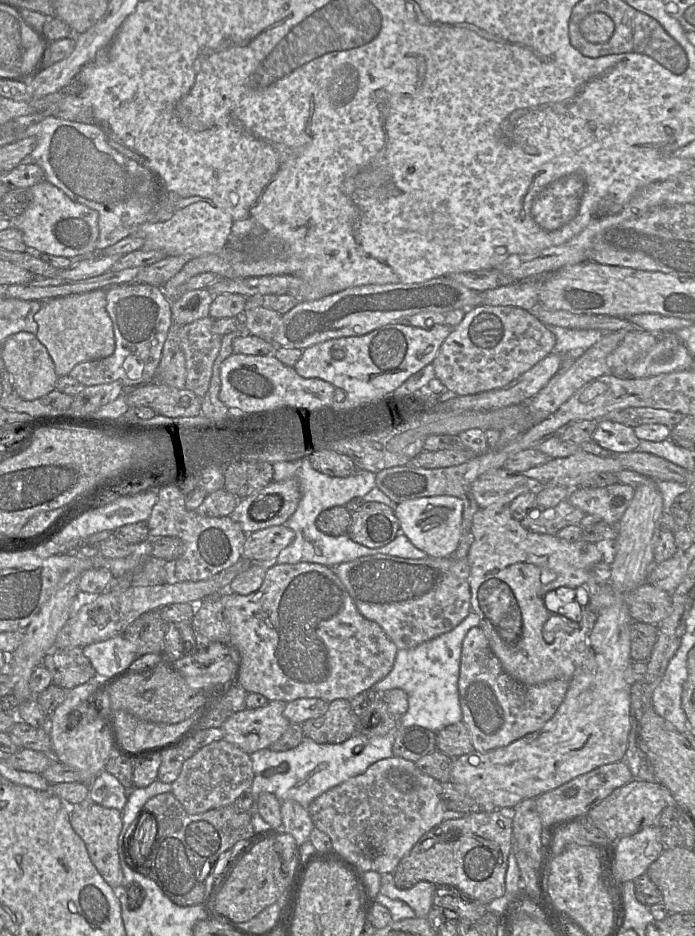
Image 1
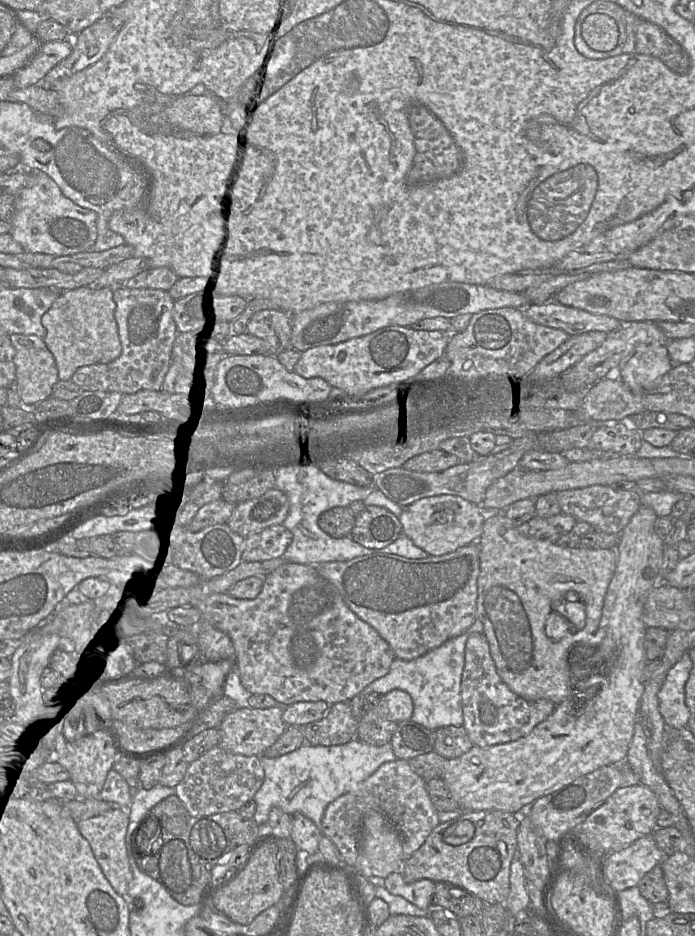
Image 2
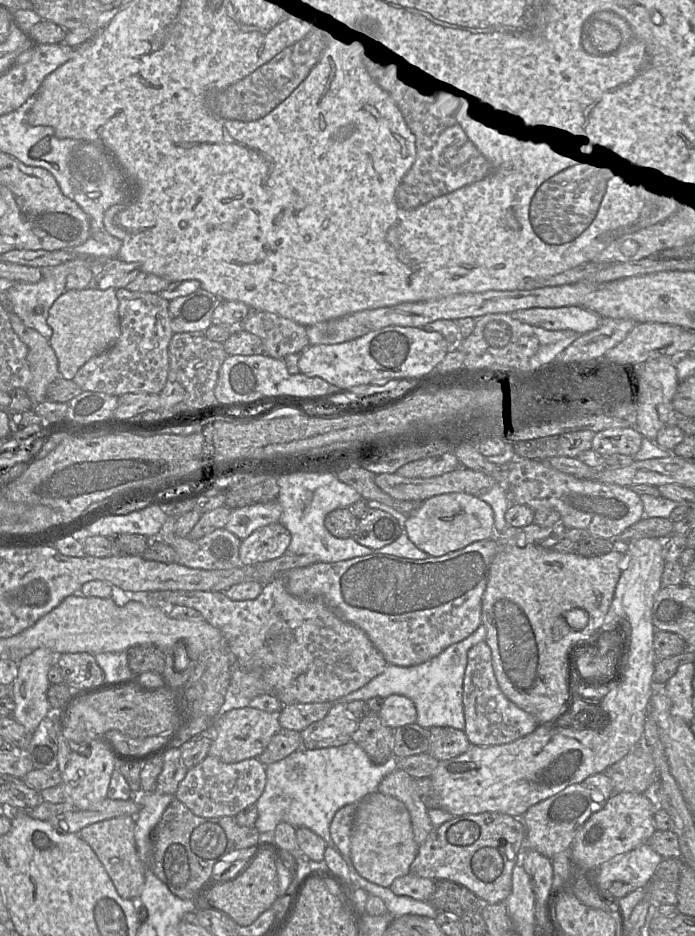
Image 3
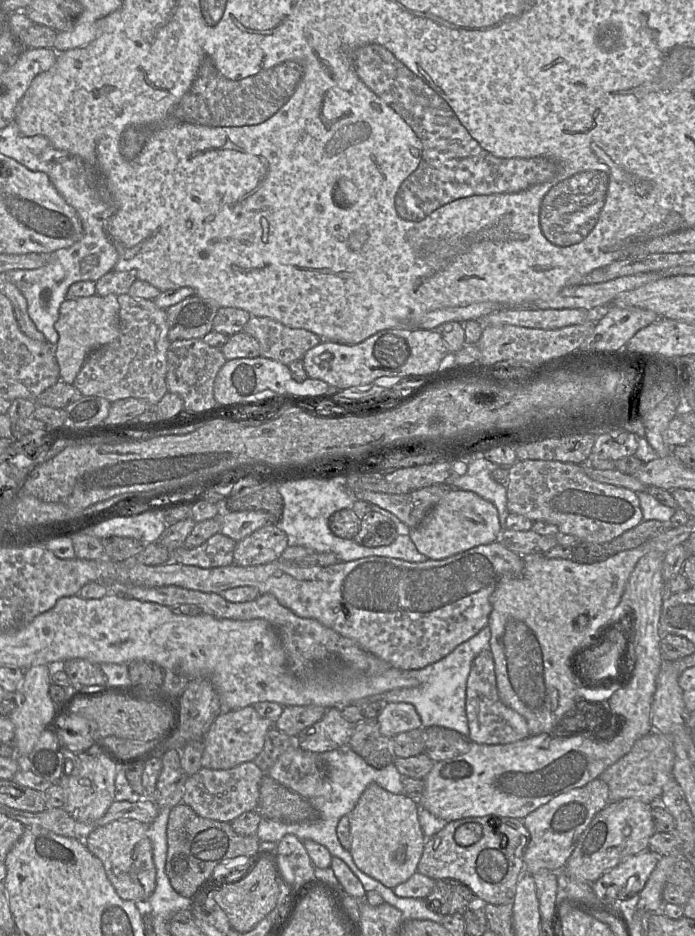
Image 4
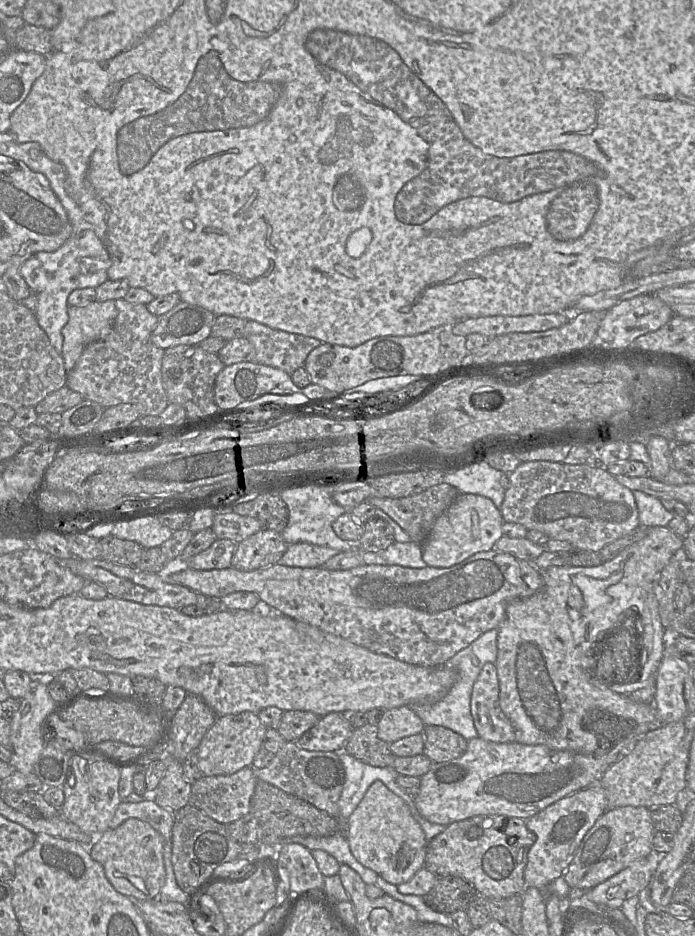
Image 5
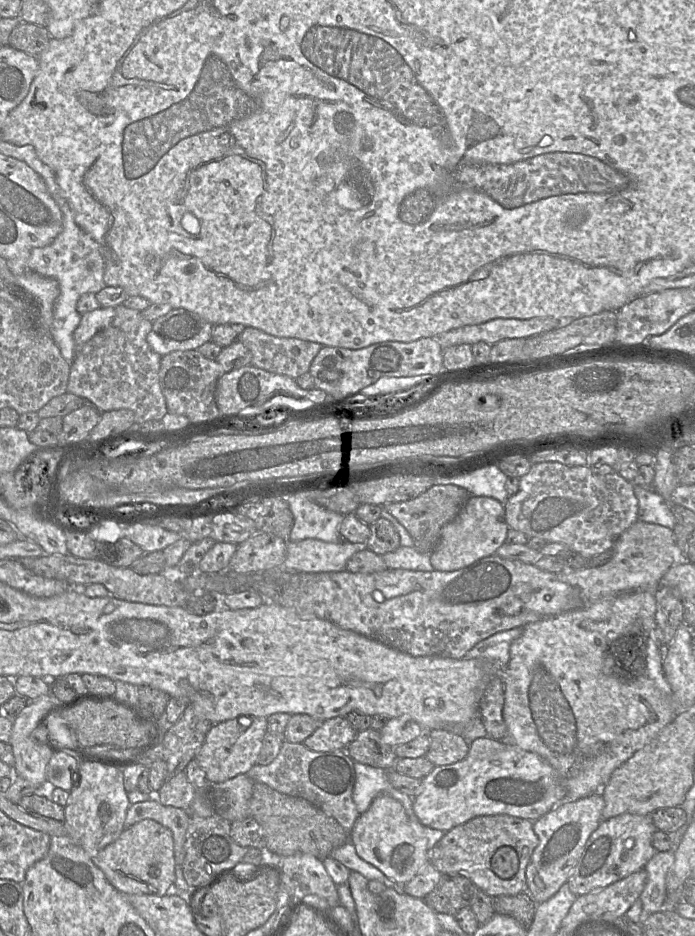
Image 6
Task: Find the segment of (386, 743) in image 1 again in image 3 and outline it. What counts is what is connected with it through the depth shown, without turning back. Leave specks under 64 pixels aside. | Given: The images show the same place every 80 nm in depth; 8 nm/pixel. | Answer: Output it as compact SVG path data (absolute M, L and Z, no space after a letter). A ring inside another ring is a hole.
M352 740L336 747L320 749L299 749L284 759L265 766L266 785L256 802L258 817L255 828L259 833L274 831L280 822L294 828L308 828L320 836L327 846L335 847L330 836L330 823L341 807L358 803L367 794L377 791L382 779L397 769L397 758L391 756L385 763L377 765L370 761L365 751Z

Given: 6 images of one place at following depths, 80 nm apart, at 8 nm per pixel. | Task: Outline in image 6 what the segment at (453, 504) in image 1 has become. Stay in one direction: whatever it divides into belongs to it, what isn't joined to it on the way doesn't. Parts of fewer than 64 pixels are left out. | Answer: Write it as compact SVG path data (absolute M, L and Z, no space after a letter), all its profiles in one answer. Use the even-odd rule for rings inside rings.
M470 496L456 518L443 527L438 544L429 554L430 563L434 570L442 572L469 566L481 558L494 555L505 543L508 530L504 504L492 497Z

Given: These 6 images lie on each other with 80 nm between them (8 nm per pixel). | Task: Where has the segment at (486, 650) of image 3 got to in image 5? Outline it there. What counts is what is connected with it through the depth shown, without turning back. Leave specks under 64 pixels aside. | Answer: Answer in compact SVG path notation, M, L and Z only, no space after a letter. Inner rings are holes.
M494 663L482 667L472 688L470 711L478 737L497 743L516 741L515 729L500 707Z

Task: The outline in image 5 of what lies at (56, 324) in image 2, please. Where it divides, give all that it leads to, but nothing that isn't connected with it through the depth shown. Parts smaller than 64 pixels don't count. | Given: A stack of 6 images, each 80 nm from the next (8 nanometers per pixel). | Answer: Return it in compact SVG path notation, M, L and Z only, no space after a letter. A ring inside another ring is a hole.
M95 300L82 307L68 306L69 319L62 329L61 352L67 373L75 367L88 344L110 333L117 314L115 300Z

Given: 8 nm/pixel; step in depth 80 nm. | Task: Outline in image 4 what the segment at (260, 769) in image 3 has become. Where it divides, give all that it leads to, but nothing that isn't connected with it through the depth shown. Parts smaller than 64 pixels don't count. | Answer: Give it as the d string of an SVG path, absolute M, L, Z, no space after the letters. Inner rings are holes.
M253 761L230 769L202 767L197 773L187 777L182 803L203 818L232 822L242 813L257 809L260 782L264 774Z

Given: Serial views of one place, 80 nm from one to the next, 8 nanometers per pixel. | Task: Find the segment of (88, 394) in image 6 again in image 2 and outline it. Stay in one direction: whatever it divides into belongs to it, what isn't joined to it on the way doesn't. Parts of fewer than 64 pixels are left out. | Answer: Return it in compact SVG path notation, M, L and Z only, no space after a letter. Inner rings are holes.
M113 288L115 319L121 342L121 354L107 363L79 367L71 380L83 391L117 391L122 394L140 390L160 390L171 364L171 354L178 328L173 319L174 299L168 291L151 288Z

